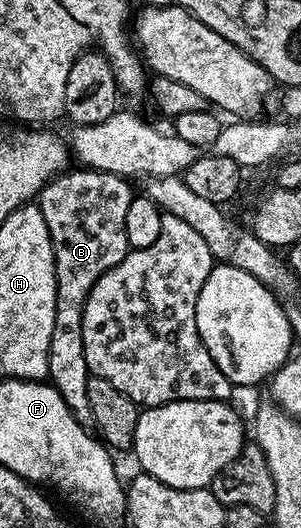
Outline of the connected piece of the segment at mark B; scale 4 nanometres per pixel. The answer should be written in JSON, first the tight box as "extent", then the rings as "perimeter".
{"extent":[37,170,133,426],"perimeter":[[[68,170],[53,177],[37,197],[37,207],[49,226],[49,238],[55,255],[57,302],[53,318],[53,338],[49,338],[49,382],[65,398],[65,404],[85,426],[94,425],[93,410],[89,410],[89,378],[92,376],[85,362],[85,334],[83,315],[85,304],[97,278],[129,251],[125,238],[125,218],[133,195],[128,181],[112,172]]]}

